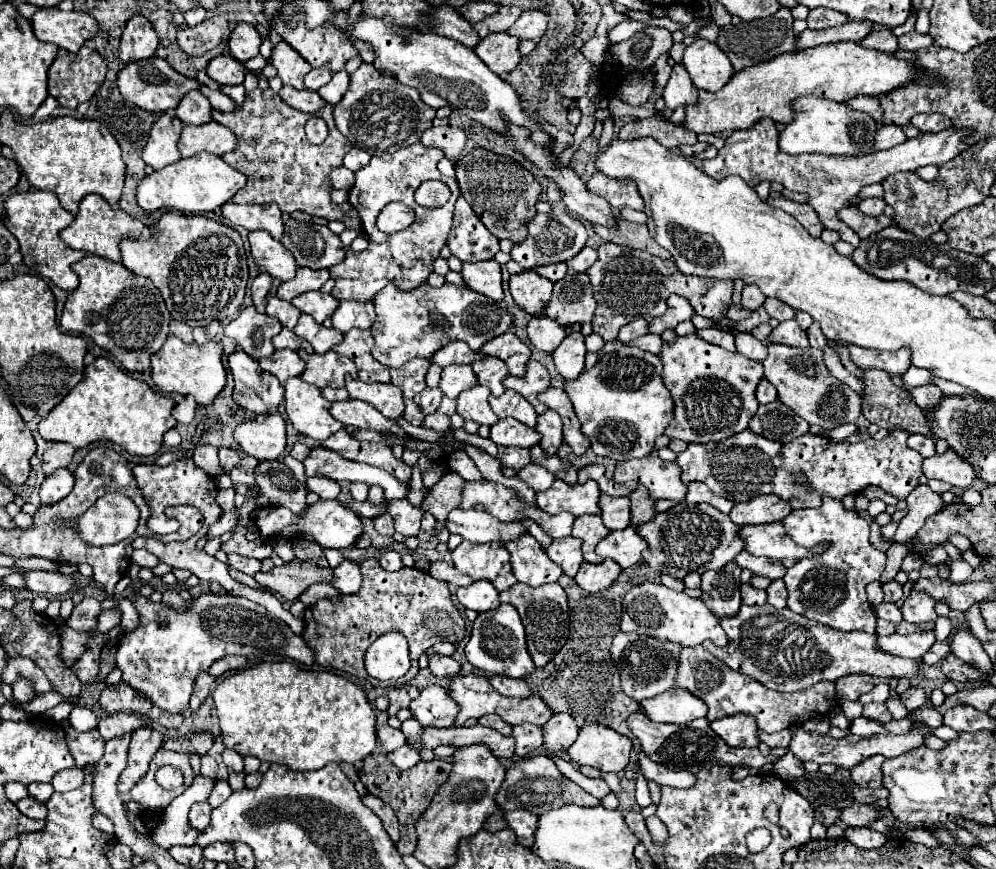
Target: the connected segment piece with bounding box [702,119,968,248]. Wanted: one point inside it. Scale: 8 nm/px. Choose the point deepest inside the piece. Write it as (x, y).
(831, 183)

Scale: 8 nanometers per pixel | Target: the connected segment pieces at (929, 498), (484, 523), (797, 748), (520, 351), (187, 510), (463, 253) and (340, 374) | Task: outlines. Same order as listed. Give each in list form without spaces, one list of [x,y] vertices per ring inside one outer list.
[[[918,485],[908,497],[906,497],[906,503],[908,503],[908,515],[900,521],[900,527],[894,535],[894,541],[896,543],[902,543],[906,545],[910,541],[910,537],[914,537],[920,527],[924,525],[924,521],[938,513],[942,507],[944,507],[944,501],[938,493],[934,493],[928,485]]]
[[[458,507],[450,511],[446,529],[474,543],[488,543],[500,539],[512,541],[522,533],[526,533],[526,527],[522,523],[502,523],[486,511],[476,511],[476,509],[464,511]]]
[[[918,729],[912,733],[904,733],[904,735],[872,735],[872,737],[856,737],[856,735],[848,735],[844,739],[832,739],[830,735],[818,735],[818,733],[806,733],[806,731],[796,731],[792,741],[790,741],[790,751],[800,759],[800,761],[814,761],[818,765],[822,763],[834,763],[838,767],[844,769],[852,769],[854,765],[858,765],[862,759],[872,757],[872,755],[884,755],[884,757],[898,757],[914,747],[920,747],[924,741],[924,735],[930,733],[928,729]]]
[[[508,331],[508,333],[488,341],[486,345],[482,345],[480,353],[502,359],[508,365],[510,375],[516,375],[516,377],[522,377],[526,373],[526,363],[532,357],[530,347],[524,341],[520,341],[514,331]]]
[[[179,505],[168,507],[165,514],[176,519],[180,523],[180,529],[176,533],[171,533],[164,536],[155,535],[160,541],[164,543],[172,541],[186,541],[190,539],[200,527],[202,527],[202,515],[192,507],[192,505]]]
[[[462,197],[455,203],[448,247],[460,261],[486,261],[500,251],[498,239],[484,227],[478,215],[474,215],[470,203]]]
[[[300,349],[298,355],[306,363],[306,369],[300,377],[306,383],[316,385],[320,389],[324,389],[324,387],[344,387],[344,377],[348,373],[352,377],[358,377],[354,361],[342,357],[334,351],[318,355],[318,353],[308,353],[308,351]]]

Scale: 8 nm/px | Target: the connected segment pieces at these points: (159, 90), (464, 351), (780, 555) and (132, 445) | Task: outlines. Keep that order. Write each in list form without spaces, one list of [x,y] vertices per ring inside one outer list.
[[[150,57],[150,59],[140,59],[134,63],[128,63],[120,69],[118,73],[118,89],[122,93],[122,97],[146,111],[172,111],[178,107],[178,103],[182,101],[182,97],[192,91],[192,89],[200,89],[202,83],[198,79],[190,79],[186,75],[180,75],[178,71],[174,71],[170,67],[168,61],[160,59],[160,57]]]
[[[454,341],[454,343],[448,343],[446,347],[438,349],[432,357],[432,363],[440,365],[440,367],[448,367],[452,363],[472,363],[476,359],[482,359],[482,355],[478,355],[478,351],[470,351],[470,347],[466,347],[466,343]]]
[[[768,523],[762,527],[740,527],[738,531],[740,539],[746,543],[746,551],[752,555],[766,555],[770,559],[784,559],[784,557],[792,557],[792,559],[804,559],[804,557],[812,557],[816,553],[822,551],[822,547],[816,549],[806,549],[796,545],[784,531],[782,523]]]
[[[98,357],[84,367],[82,383],[78,383],[78,387],[74,387],[74,391],[38,423],[38,433],[46,441],[66,441],[76,449],[104,439],[120,445],[130,455],[148,457],[160,451],[164,433],[176,425],[172,407],[174,401],[168,395],[130,377],[118,369],[112,359]]]

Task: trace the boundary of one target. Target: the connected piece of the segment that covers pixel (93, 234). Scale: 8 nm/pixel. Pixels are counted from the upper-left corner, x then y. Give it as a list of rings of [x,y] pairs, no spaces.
[[[90,193],[82,199],[80,203],[80,211],[78,215],[74,217],[74,221],[60,233],[62,241],[68,243],[72,249],[82,249],[82,251],[88,251],[90,255],[98,255],[98,257],[104,257],[104,259],[110,259],[110,261],[120,261],[120,249],[118,249],[118,243],[122,239],[138,239],[138,241],[146,241],[150,237],[150,231],[148,227],[138,221],[136,217],[128,215],[126,211],[122,209],[112,209],[106,199],[102,199],[100,195],[96,193]]]

